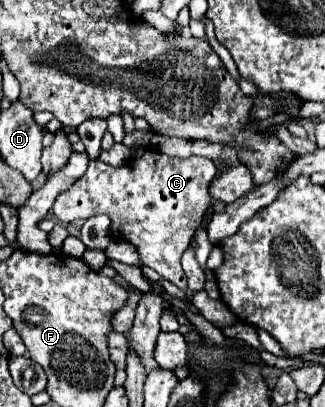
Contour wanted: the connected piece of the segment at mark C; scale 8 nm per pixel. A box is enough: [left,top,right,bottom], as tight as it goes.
[53,149,217,293]

